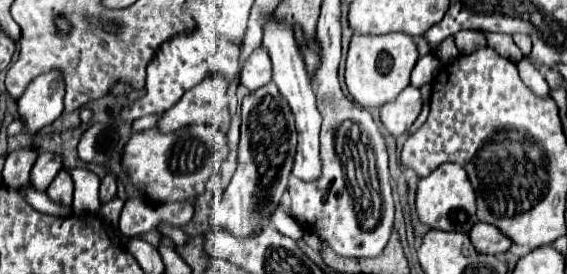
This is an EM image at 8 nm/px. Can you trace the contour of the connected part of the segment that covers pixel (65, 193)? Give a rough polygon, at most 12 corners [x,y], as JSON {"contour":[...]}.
{"contour":[[61,170],[49,184],[51,200],[71,206],[73,180],[69,170]]}

